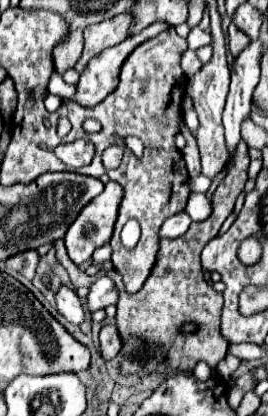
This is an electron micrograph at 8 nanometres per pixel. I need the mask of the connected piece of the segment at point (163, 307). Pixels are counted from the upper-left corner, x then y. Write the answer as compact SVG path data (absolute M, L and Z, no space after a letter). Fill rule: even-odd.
M239 142L233 152L233 162L229 166L229 172L225 180L217 186L213 194L213 212L205 222L193 222L191 228L175 238L175 240L161 240L161 250L157 254L157 264L147 278L145 286L137 294L129 294L125 290L121 275L116 270L99 272L97 276L89 276L83 270L79 270L67 254L63 240L55 242L56 258L69 272L71 282L81 288L81 284L90 287L99 276L107 275L113 278L116 288L119 290L119 304L117 304L117 328L123 340L129 336L139 336L151 340L155 346L159 346L169 360L169 366L177 372L191 372L199 360L207 362L211 368L215 368L227 354L227 342L223 340L219 332L219 320L221 320L221 308L223 308L223 296L215 292L203 278L201 270L201 250L203 246L213 240L219 234L219 228L223 224L221 218L227 220L227 216L233 212L237 196L243 192L243 186L247 182L247 168L249 168L249 154L247 144ZM183 324L195 324L195 332L189 336L181 334Z

